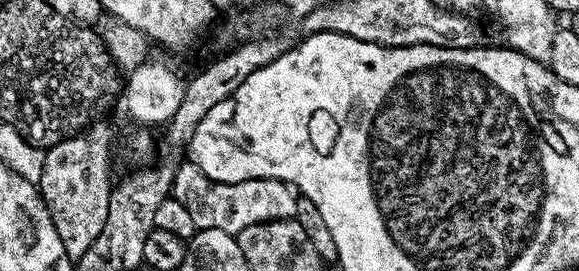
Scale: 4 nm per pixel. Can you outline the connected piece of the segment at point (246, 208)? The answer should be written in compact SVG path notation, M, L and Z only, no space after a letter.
M194 163L180 164L171 184L173 198L181 203L193 219L196 230L220 229L237 235L245 227L265 221L290 221L295 216L296 194L286 181L275 177L254 177L241 183L210 181Z

